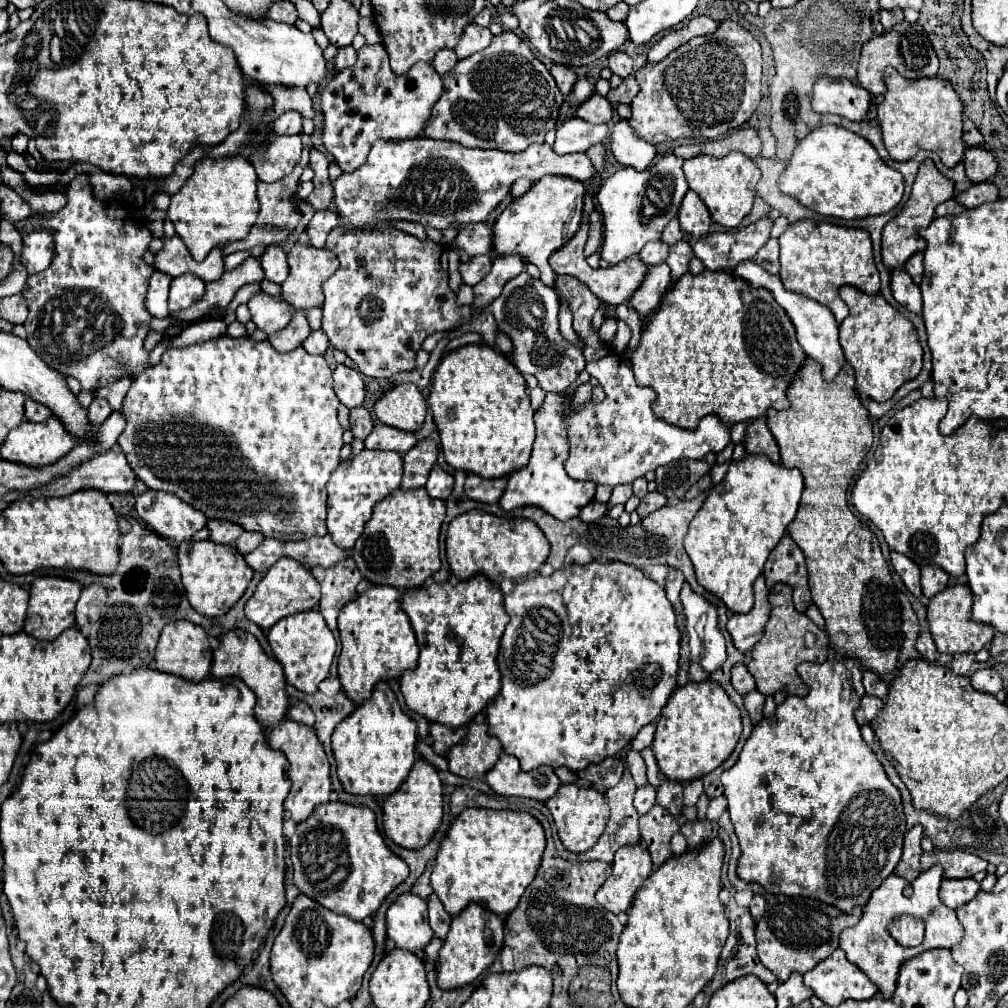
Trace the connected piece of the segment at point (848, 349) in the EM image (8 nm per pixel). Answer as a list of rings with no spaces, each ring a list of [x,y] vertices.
[[[843,286],[839,296],[849,306],[849,316],[839,326],[839,344],[845,352],[845,360],[855,368],[855,390],[867,394],[875,402],[885,402],[921,372],[923,352],[915,326],[887,304],[881,294],[869,296],[859,288]]]

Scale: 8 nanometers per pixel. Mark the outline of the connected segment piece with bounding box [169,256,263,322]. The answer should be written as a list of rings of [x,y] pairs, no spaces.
[[[247,258],[241,266],[225,272],[219,280],[209,282],[205,286],[205,294],[199,302],[195,302],[193,306],[185,308],[185,310],[177,310],[177,312],[169,312],[171,320],[181,320],[181,322],[195,322],[195,320],[203,320],[207,318],[213,310],[225,310],[229,306],[229,302],[233,300],[235,292],[249,284],[249,282],[261,282],[263,280],[263,270],[257,258]]]

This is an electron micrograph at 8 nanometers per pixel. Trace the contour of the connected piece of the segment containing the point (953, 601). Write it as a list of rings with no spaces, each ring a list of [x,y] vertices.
[[[967,584],[947,586],[941,594],[933,596],[929,600],[929,604],[927,604],[927,622],[929,622],[929,632],[935,640],[937,650],[941,650],[945,654],[979,652],[981,648],[985,648],[993,640],[995,630],[991,626],[985,626],[981,622],[973,622],[973,618],[969,618],[971,602],[973,602],[973,594],[971,594]]]

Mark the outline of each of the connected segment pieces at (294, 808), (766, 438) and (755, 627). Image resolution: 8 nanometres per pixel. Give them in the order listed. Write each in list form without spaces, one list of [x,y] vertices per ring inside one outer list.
[[[285,720],[279,726],[275,726],[269,732],[269,746],[273,750],[279,750],[285,754],[285,758],[289,760],[289,778],[291,778],[291,792],[285,800],[285,810],[287,816],[299,824],[305,818],[309,818],[309,814],[313,814],[317,804],[329,802],[329,794],[331,794],[331,774],[329,774],[329,760],[327,754],[323,750],[323,744],[319,742],[317,734],[313,728],[297,724],[293,720]]]
[[[757,418],[747,426],[743,444],[747,454],[765,454],[773,464],[779,464],[779,448],[773,434],[767,428],[765,418]]]
[[[759,576],[753,582],[753,592],[755,592],[755,604],[753,604],[751,612],[733,614],[725,626],[727,632],[731,634],[733,646],[743,654],[747,654],[757,644],[757,638],[763,636],[763,630],[765,630],[765,624],[767,624],[769,612],[771,612],[771,604],[767,600],[769,590],[765,586],[763,576]]]

